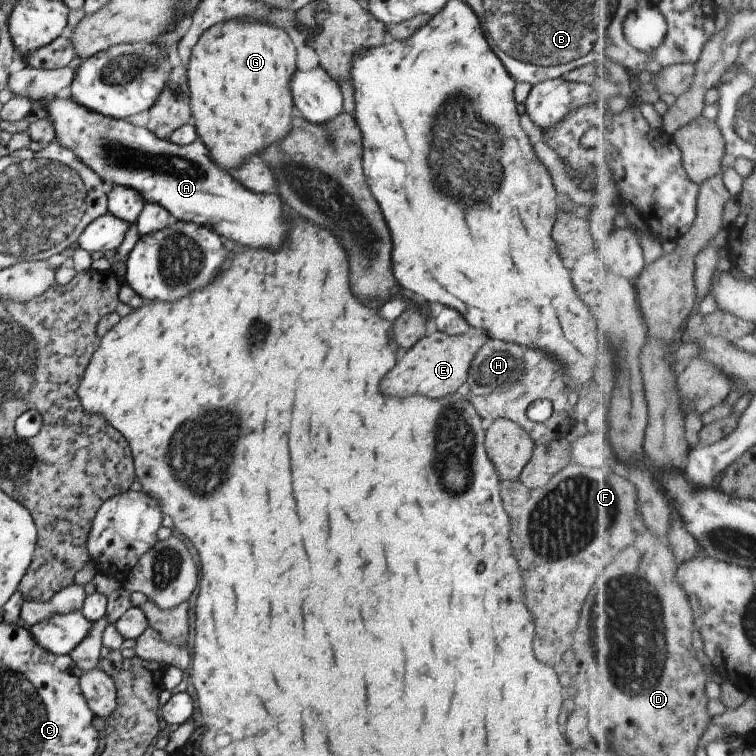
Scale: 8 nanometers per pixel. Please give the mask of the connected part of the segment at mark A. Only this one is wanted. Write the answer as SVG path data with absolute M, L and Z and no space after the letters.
M56 96L47 101L47 111L55 126L56 141L59 145L74 151L83 164L94 170L103 182L110 182L113 186L133 188L143 196L145 202L166 207L166 210L178 221L194 222L194 224L209 227L213 231L218 230L224 238L232 236L232 240L244 246L258 246L258 248L272 248L272 250L282 246L288 226L282 218L278 194L252 194L245 189L233 180L229 172L218 168L210 151L200 138L192 144L180 146L172 141L159 139L146 127L139 127L124 119L110 118L88 110L71 98L61 99Z

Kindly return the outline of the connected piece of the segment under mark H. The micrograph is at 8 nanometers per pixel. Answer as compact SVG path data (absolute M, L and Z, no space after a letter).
M490 340L482 345L471 362L467 382L470 393L486 396L500 388L509 388L522 376L520 362L524 346L502 340Z

